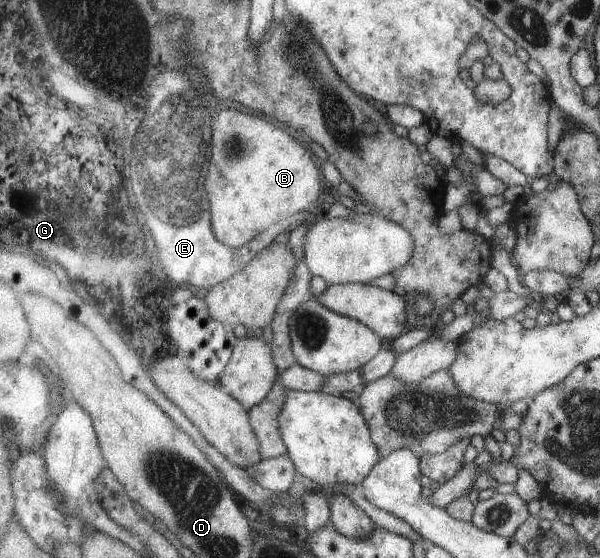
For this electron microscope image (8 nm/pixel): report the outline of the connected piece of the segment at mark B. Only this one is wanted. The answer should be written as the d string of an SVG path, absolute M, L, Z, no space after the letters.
M223 109L217 114L213 123L213 153L210 153L209 173L205 187L211 195L213 207L212 223L215 235L225 244L233 248L243 247L255 239L259 233L269 229L271 225L293 217L298 220L304 210L321 195L321 171L309 153L308 145L301 145L295 137L285 131L285 125L273 123L273 119L265 119L264 115L252 115L250 112Z

